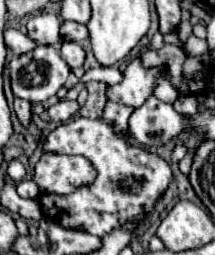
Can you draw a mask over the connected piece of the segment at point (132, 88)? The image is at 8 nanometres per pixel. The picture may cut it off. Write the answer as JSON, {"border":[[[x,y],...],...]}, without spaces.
{"border":[[[132,60],[124,70],[124,80],[116,86],[108,86],[106,96],[112,102],[128,104],[128,106],[142,106],[154,92],[154,80],[160,68],[144,68],[140,60]]]}

